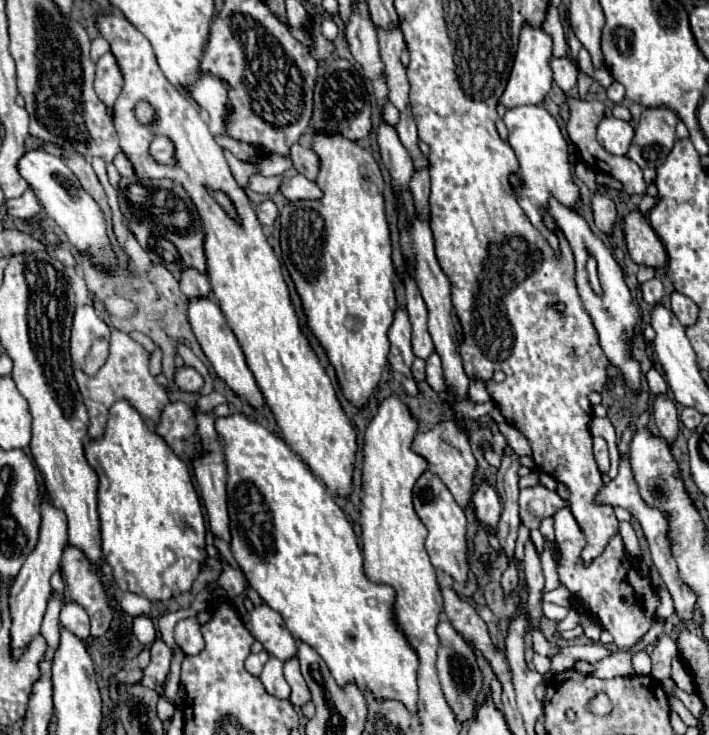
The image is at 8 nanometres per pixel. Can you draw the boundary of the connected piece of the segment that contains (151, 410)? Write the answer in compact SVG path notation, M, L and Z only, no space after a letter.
M115 331L111 337L111 347L109 347L109 357L105 365L93 375L85 375L81 369L75 369L75 381L79 385L79 391L83 395L85 407L89 411L89 439L99 439L105 433L105 425L109 419L109 409L113 403L125 399L143 419L151 421L153 425L159 423L163 409L171 403L167 389L155 381L155 377L149 373L149 359L151 353L143 349L143 345L135 343L127 333Z

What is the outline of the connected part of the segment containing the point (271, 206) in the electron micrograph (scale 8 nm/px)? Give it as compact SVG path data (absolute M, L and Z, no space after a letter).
M265 199L265 201L261 201L259 205L257 205L257 219L259 219L259 223L261 225L267 225L267 227L271 227L273 223L275 223L275 219L277 219L277 207L275 207L275 203L271 201L271 199Z

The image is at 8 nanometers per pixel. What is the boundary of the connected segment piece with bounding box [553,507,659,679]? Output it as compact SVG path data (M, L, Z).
M563 507L553 515L553 525L555 525L555 537L557 537L557 547L561 553L559 559L559 579L561 583L573 593L575 599L583 599L589 607L589 611L599 619L601 627L609 631L615 637L617 651L607 660L599 660L593 664L594 675L599 679L613 679L613 677L631 677L635 675L632 665L632 655L629 649L649 631L649 625L653 621L653 613L659 605L657 597L657 587L651 583L649 571L633 569L631 563L627 561L627 553L623 547L621 535L613 537L601 557L597 557L589 567L583 567L579 561L579 551L585 547L585 537L575 523L573 513Z

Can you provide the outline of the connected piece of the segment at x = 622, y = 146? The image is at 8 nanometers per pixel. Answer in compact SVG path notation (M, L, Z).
M605 117L597 127L597 141L611 155L625 155L633 139L633 127L627 121Z

